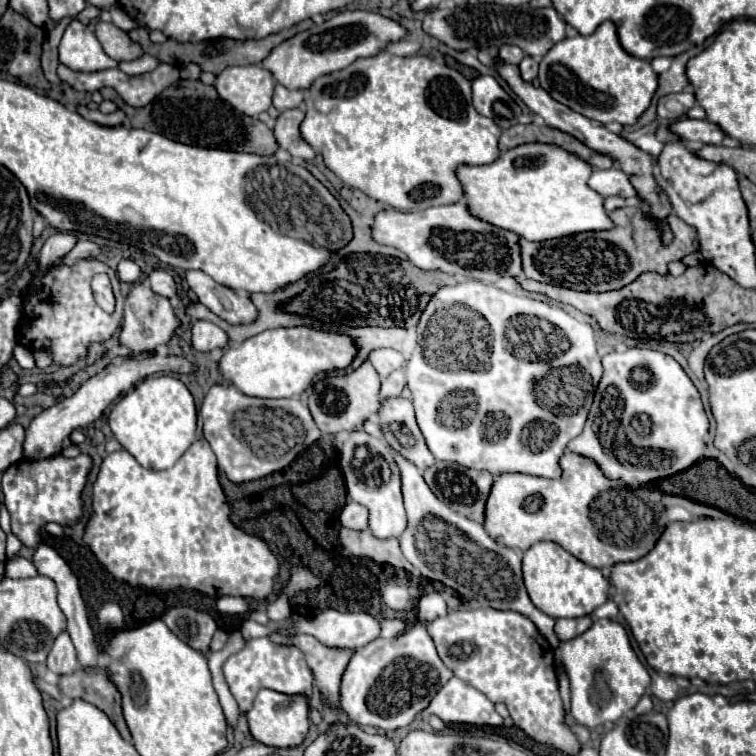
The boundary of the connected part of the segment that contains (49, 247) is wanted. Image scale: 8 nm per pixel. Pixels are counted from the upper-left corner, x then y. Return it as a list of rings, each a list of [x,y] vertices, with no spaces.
[[[58,232],[54,236],[50,236],[44,246],[42,246],[42,252],[40,252],[40,268],[44,270],[48,264],[52,264],[56,258],[62,258],[66,256],[74,246],[76,246],[78,238],[74,234],[68,234],[68,232]]]

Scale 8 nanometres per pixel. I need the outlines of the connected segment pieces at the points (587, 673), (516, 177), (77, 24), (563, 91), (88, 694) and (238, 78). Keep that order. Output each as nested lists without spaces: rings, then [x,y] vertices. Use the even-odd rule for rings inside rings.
[[[592,616],[592,626],[586,632],[568,642],[560,642],[558,648],[554,648],[554,664],[564,666],[570,680],[570,714],[578,724],[588,728],[616,722],[638,704],[650,686],[650,674],[632,650],[626,630],[608,618]]]
[[[532,142],[502,152],[500,158],[492,164],[460,166],[458,180],[464,186],[466,204],[474,216],[480,216],[480,220],[496,224],[504,230],[512,230],[526,240],[542,242],[542,240],[554,240],[578,232],[598,232],[598,230],[614,228],[614,222],[604,208],[604,196],[588,186],[588,178],[592,170],[594,170],[592,164],[588,164],[586,160],[578,158],[576,154],[556,144]]]
[[[72,20],[68,24],[58,52],[60,62],[76,72],[98,72],[118,66],[118,62],[102,50],[94,32],[90,32],[80,20]]]
[[[604,22],[590,36],[578,34],[556,44],[540,62],[538,80],[554,100],[570,110],[602,124],[618,122],[622,126],[638,122],[658,88],[658,74],[652,70],[652,64],[630,56],[622,48],[614,22]]]
[[[104,668],[96,670],[96,672],[84,672],[84,670],[76,670],[72,676],[62,676],[60,678],[60,690],[64,696],[76,700],[86,700],[92,706],[100,708],[110,722],[118,728],[120,736],[130,742],[130,732],[126,728],[124,716],[122,716],[122,700],[120,700],[120,692],[116,692],[112,680],[108,678],[108,672]]]
[[[232,66],[216,76],[218,96],[246,116],[258,116],[272,106],[274,78],[258,66]]]

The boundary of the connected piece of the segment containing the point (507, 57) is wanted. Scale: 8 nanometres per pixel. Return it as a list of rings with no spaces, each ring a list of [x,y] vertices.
[[[502,44],[502,46],[500,46],[500,58],[502,58],[506,64],[520,64],[520,60],[524,58],[524,52],[522,52],[518,46]]]

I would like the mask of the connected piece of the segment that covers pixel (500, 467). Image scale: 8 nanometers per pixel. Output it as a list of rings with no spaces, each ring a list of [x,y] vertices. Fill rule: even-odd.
[[[464,282],[464,284],[440,288],[428,302],[428,306],[422,312],[422,318],[418,322],[418,346],[408,362],[406,376],[408,376],[408,388],[412,394],[418,426],[424,434],[426,446],[438,460],[458,462],[460,466],[476,468],[476,470],[488,470],[494,476],[506,474],[506,472],[522,472],[522,474],[530,474],[530,476],[560,478],[562,468],[560,468],[558,460],[562,458],[568,442],[582,432],[582,426],[584,426],[590,406],[592,406],[596,386],[602,378],[602,362],[596,352],[596,340],[594,340],[592,326],[576,320],[566,310],[562,310],[558,304],[548,302],[548,300],[534,300],[534,298],[510,294],[510,292],[504,292],[492,284]]]

